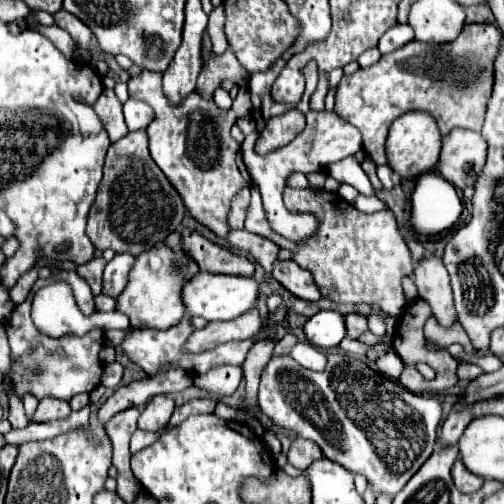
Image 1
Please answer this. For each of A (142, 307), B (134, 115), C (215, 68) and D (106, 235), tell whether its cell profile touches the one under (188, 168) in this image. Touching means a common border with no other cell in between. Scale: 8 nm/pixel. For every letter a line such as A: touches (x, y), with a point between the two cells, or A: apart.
A: apart
B: touches (149, 105)
C: touches (203, 96)
D: touches (164, 173)

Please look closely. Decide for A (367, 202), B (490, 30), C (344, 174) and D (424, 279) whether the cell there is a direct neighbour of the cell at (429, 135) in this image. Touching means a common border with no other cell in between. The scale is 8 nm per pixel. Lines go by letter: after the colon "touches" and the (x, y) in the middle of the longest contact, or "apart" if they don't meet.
A: apart
B: touches (405, 114)
C: apart
D: apart

